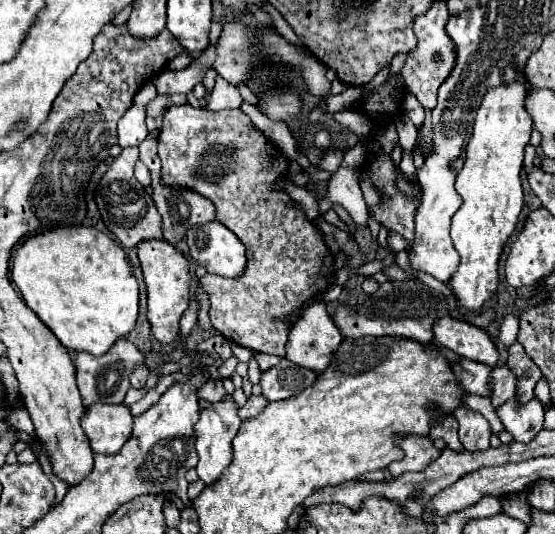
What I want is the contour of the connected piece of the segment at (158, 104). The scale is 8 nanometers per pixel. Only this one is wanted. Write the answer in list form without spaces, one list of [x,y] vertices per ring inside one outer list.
[[[156,96],[154,100],[148,102],[148,106],[146,106],[146,114],[152,116],[152,118],[156,118],[156,116],[160,116],[162,112],[166,112],[168,104],[170,104],[170,102],[168,102],[168,96]]]

